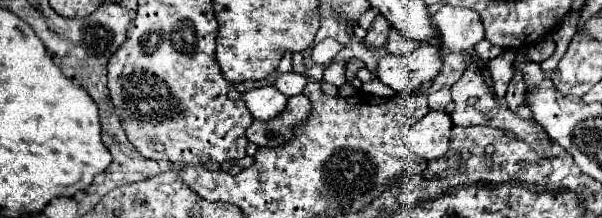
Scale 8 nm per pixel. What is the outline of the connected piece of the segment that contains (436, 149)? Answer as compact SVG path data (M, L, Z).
M429 111L421 121L407 129L407 149L427 161L439 159L449 149L451 127L451 117L445 111Z

